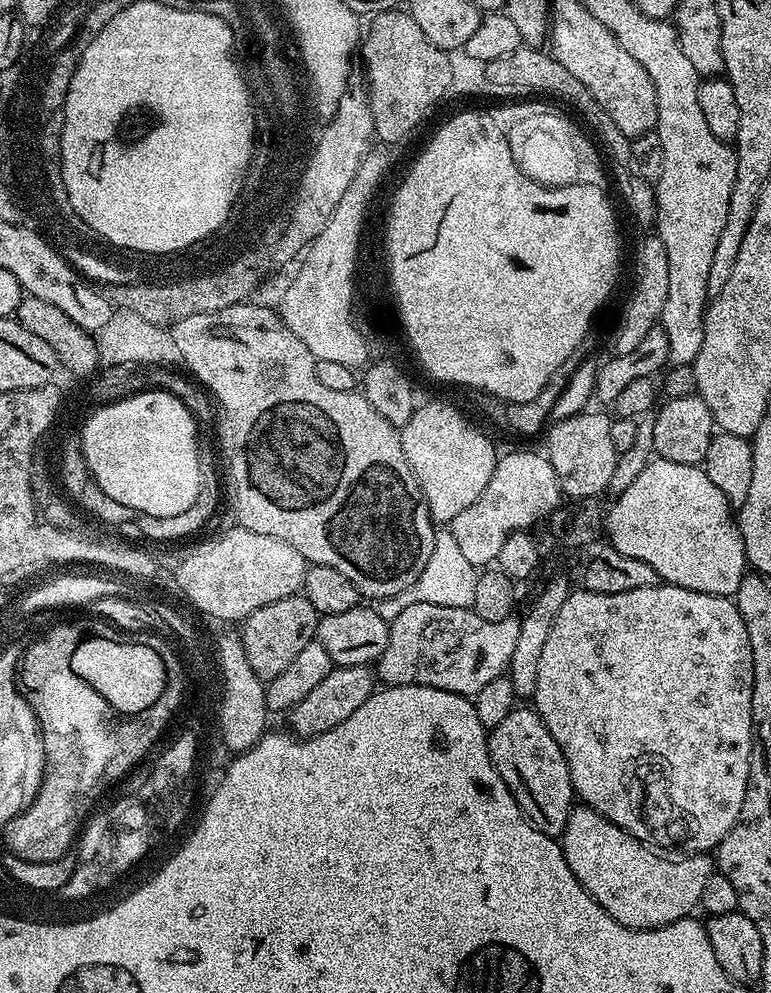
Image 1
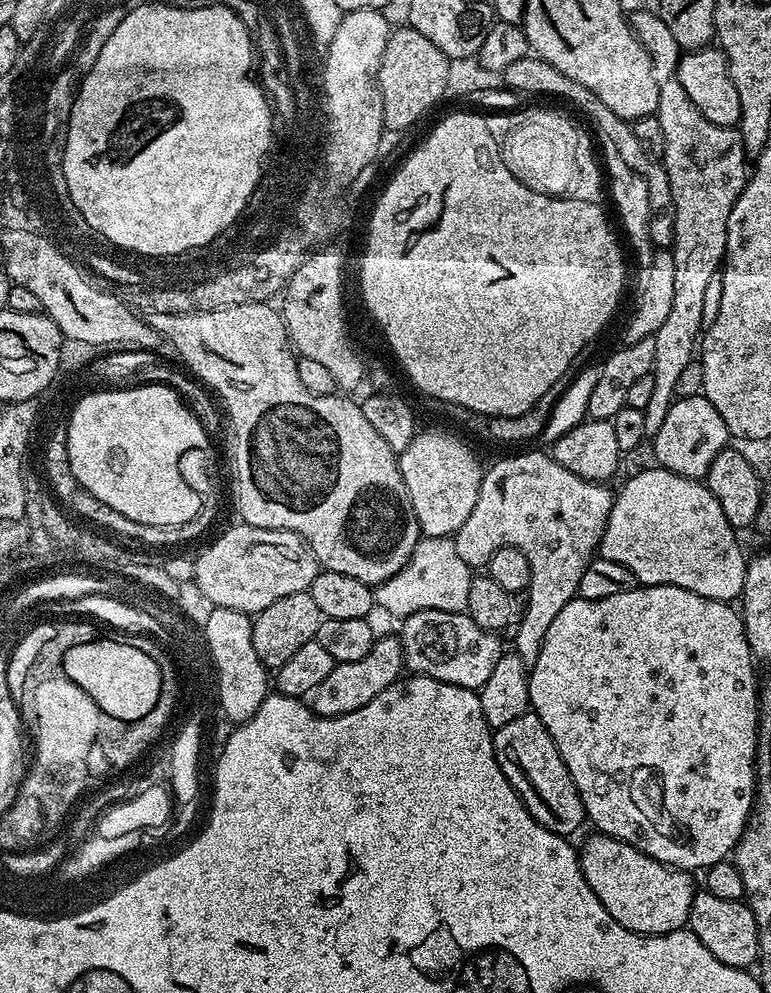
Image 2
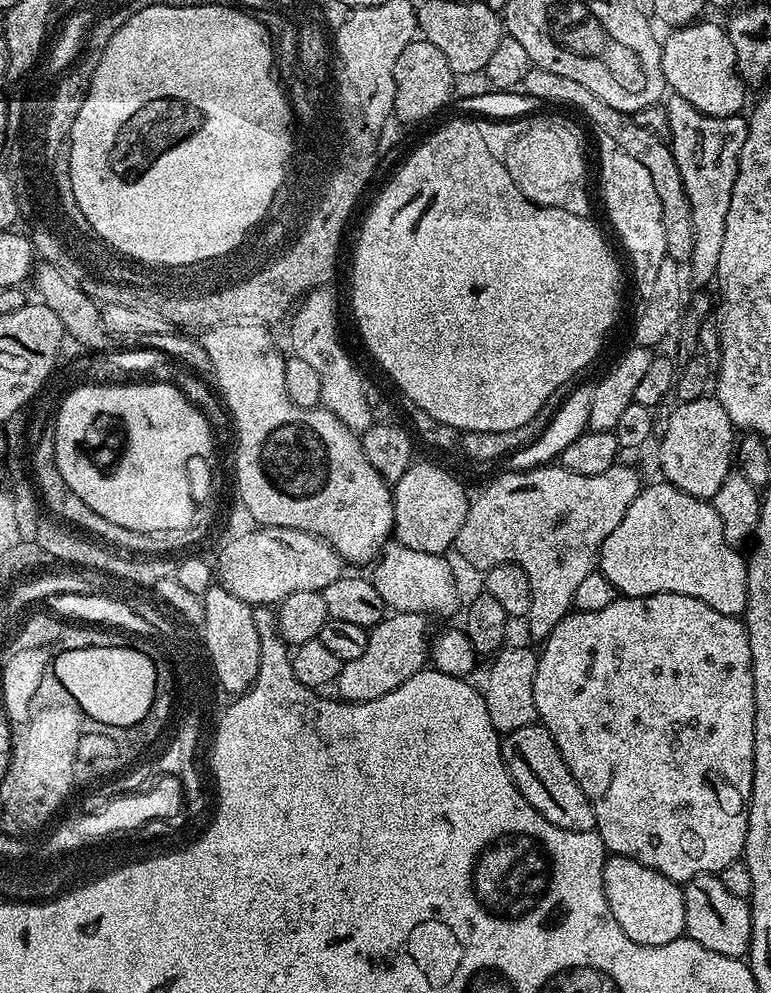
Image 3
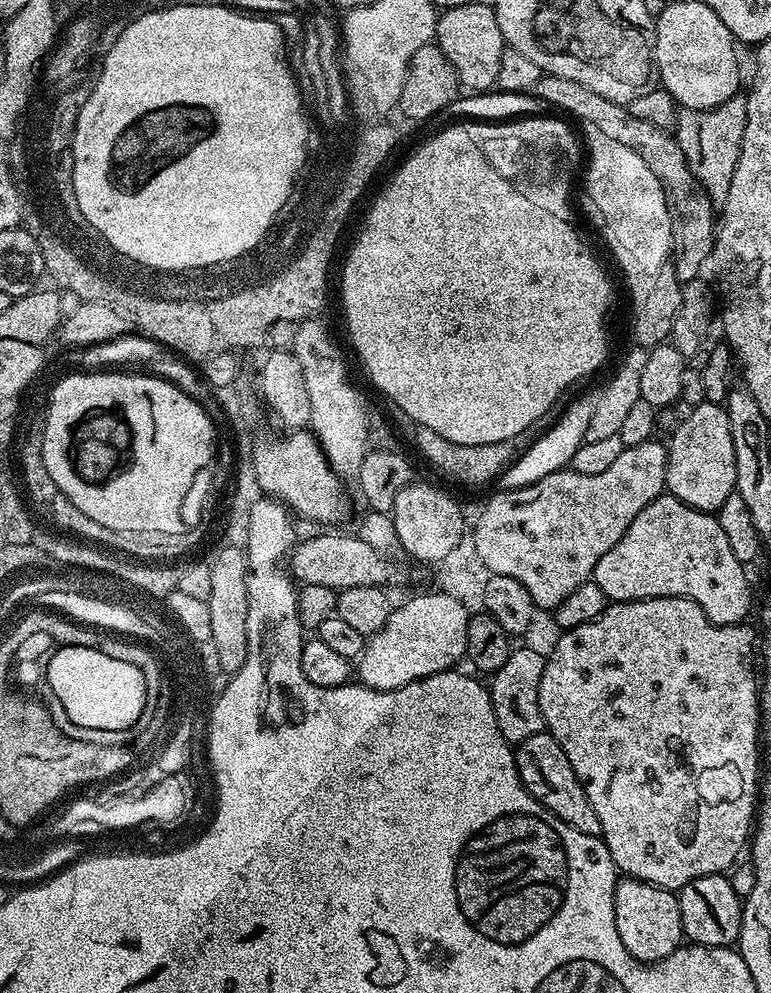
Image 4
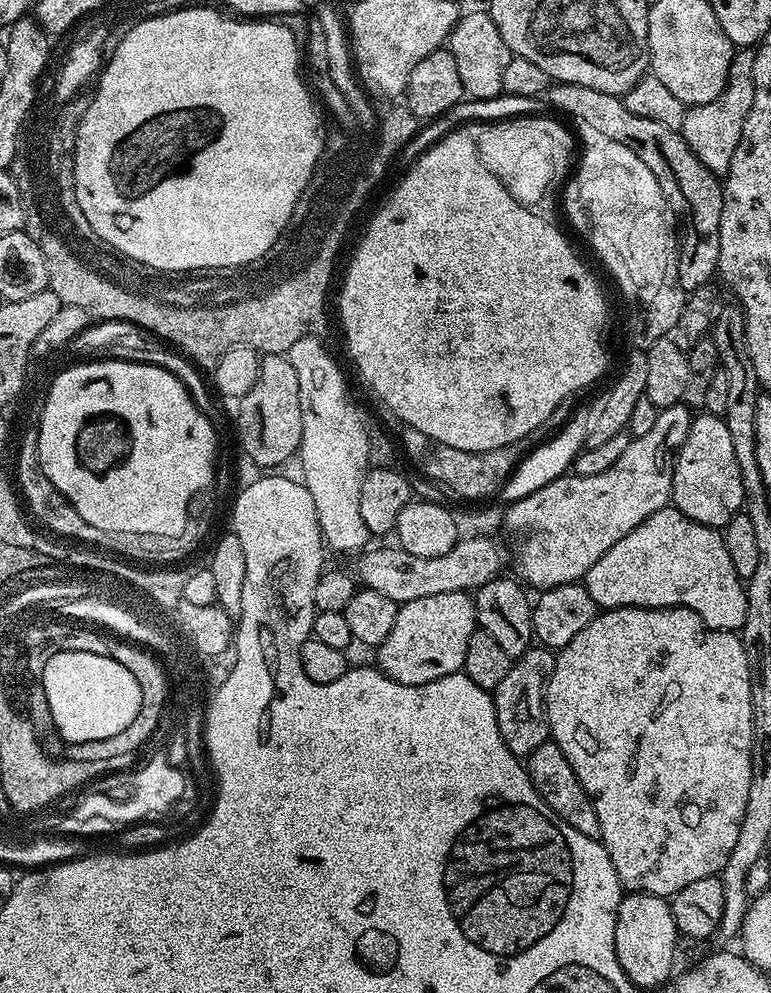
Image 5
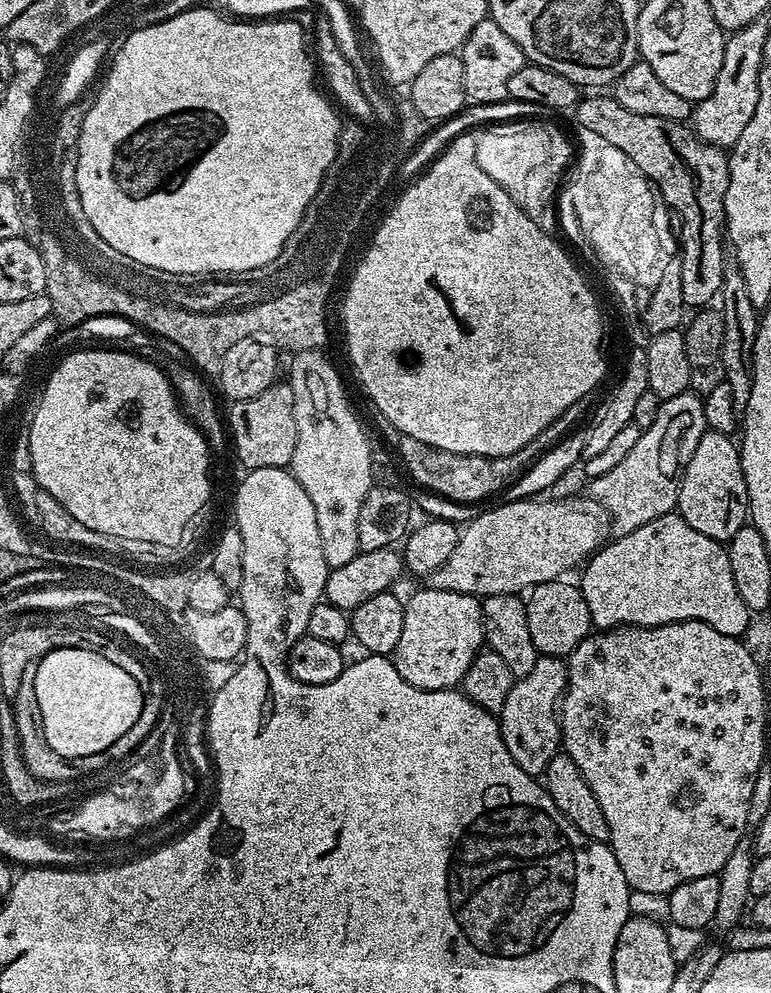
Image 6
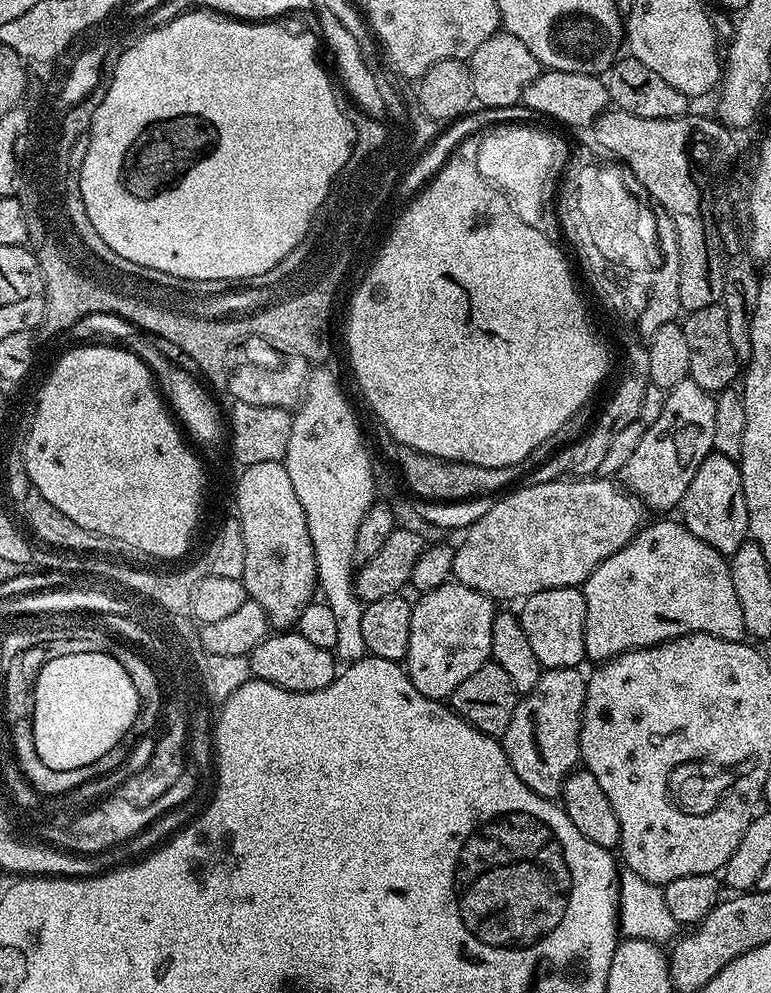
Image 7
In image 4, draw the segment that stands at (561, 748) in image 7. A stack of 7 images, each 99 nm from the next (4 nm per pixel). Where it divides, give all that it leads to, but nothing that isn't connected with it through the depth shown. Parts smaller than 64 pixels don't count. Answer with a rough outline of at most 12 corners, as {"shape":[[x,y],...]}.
{"shape":[[516,646],[490,691],[513,746],[545,731],[543,651]]}

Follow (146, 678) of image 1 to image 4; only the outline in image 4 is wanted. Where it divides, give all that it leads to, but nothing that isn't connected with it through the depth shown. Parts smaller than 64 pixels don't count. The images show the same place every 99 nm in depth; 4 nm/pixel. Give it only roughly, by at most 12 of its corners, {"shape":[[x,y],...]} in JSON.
{"shape":[[71,644],[48,684],[78,724],[123,733],[144,701],[128,664]]}

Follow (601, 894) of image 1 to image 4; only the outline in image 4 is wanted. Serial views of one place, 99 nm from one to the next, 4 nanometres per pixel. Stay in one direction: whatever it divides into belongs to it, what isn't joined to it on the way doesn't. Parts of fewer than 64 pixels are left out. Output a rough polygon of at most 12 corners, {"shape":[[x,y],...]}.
{"shape":[[620,878],[612,913],[646,964],[685,939],[677,893]]}

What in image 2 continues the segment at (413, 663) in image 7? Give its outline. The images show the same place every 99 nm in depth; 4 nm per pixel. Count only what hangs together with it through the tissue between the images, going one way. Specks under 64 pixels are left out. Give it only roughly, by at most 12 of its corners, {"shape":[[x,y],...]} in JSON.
{"shape":[[381,635],[307,697],[320,716],[366,706],[401,679],[404,646]]}

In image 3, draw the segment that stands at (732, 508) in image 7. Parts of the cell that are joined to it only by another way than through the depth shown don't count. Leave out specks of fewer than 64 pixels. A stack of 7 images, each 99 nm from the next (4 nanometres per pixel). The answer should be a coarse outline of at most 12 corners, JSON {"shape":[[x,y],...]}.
{"shape":[[711,395],[660,440],[667,483],[711,501],[734,468],[734,426]]}

